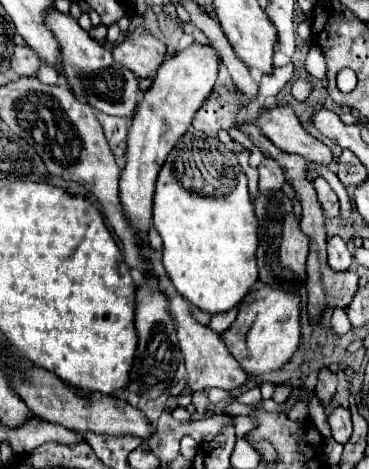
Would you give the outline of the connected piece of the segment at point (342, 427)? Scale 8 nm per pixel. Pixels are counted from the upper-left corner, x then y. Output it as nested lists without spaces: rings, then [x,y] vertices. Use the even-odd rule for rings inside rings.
[[[335,408],[329,416],[329,424],[331,424],[331,436],[335,442],[341,442],[341,444],[347,444],[349,438],[351,438],[351,412],[349,408]]]

